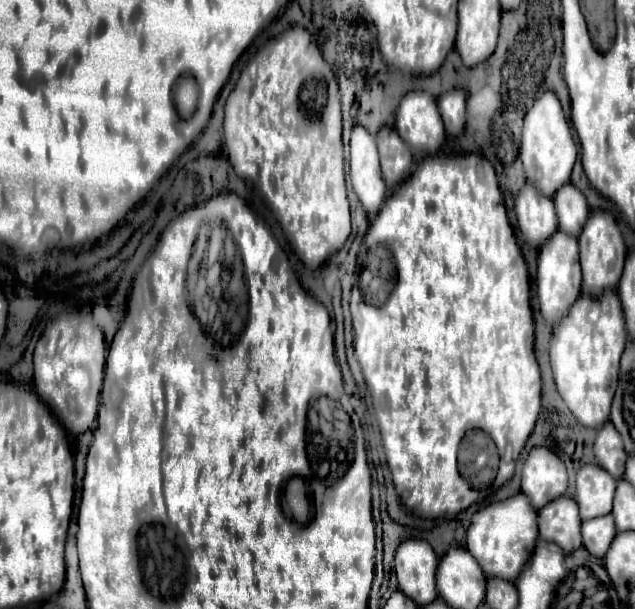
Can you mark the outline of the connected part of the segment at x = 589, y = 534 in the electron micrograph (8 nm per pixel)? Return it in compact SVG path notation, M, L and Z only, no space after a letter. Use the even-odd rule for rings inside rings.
M612 514L594 518L594 520L586 520L582 524L584 548L598 560L606 556L606 548L610 548L610 540L614 540L614 536L616 536L616 528L614 528Z

